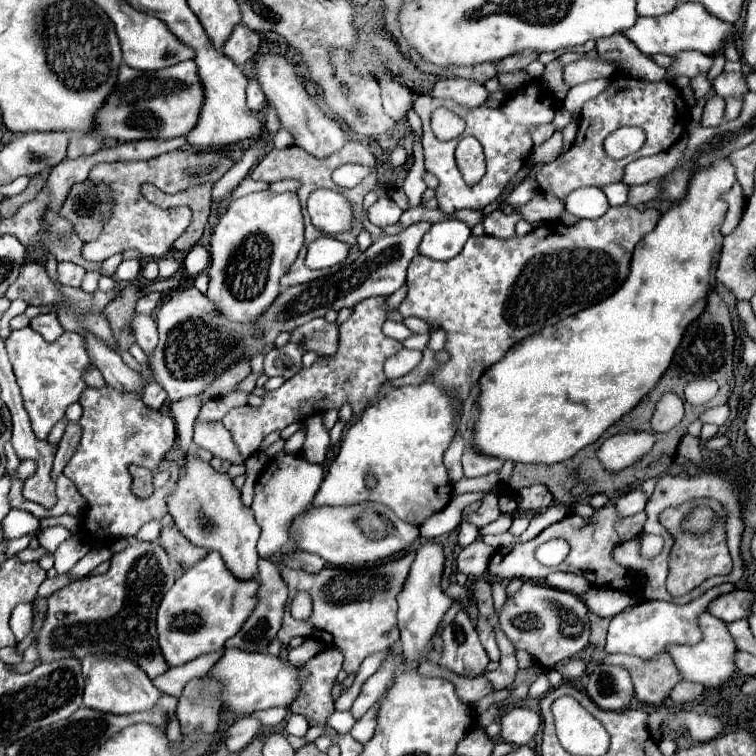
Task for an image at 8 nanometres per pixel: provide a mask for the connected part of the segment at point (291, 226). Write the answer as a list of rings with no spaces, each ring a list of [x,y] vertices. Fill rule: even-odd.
[[[255,192],[233,200],[219,218],[211,240],[209,290],[217,312],[233,322],[259,320],[261,312],[281,294],[279,280],[289,272],[303,246],[303,216],[297,194]]]

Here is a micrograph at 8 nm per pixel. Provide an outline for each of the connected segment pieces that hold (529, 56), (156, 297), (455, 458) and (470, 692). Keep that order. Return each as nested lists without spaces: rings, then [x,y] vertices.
[[[519,52],[519,54],[515,54],[515,56],[511,56],[507,62],[499,62],[497,64],[497,72],[501,74],[501,72],[513,72],[513,70],[525,70],[533,60],[537,60],[537,52]]]
[[[153,292],[153,294],[145,294],[145,296],[141,296],[141,300],[137,300],[137,306],[135,306],[135,310],[137,310],[137,312],[145,312],[145,314],[151,314],[151,312],[157,308],[159,300],[161,300],[161,294],[159,294],[159,292]]]
[[[457,432],[451,446],[449,446],[449,450],[445,452],[445,468],[447,468],[447,474],[449,474],[449,480],[452,484],[464,477],[461,463],[464,449],[463,436]]]
[[[449,672],[447,680],[451,680],[451,684],[455,684],[457,688],[457,698],[465,704],[471,704],[471,702],[477,702],[481,700],[483,696],[489,694],[489,688],[487,688],[487,682],[483,676],[479,678],[473,678],[473,680],[467,680],[467,678],[459,678],[455,674]]]

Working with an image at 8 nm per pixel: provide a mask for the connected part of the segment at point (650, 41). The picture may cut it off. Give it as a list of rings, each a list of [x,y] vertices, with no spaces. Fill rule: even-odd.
[[[677,2],[677,8],[665,16],[657,18],[637,18],[635,26],[625,30],[623,34],[643,52],[643,54],[677,54],[681,50],[697,50],[707,56],[713,56],[723,48],[723,42],[733,32],[733,26],[729,22],[723,22],[715,16],[711,16],[701,4],[695,2]]]

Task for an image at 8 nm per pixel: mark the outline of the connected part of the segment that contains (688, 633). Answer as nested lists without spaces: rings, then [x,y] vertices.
[[[719,584],[709,588],[703,596],[697,600],[685,604],[685,606],[675,606],[671,602],[661,602],[661,600],[651,600],[651,602],[641,602],[627,612],[621,612],[613,616],[607,632],[607,652],[623,652],[623,654],[633,654],[639,658],[653,658],[655,654],[663,652],[667,644],[695,644],[701,640],[701,632],[697,628],[697,616],[707,610],[707,604],[715,600],[717,596],[731,592],[735,586],[733,584]]]

